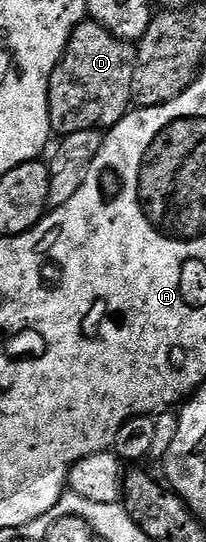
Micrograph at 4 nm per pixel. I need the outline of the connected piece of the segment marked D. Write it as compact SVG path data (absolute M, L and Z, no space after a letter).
M82 21L74 27L61 61L49 78L49 126L64 137L84 130L101 131L114 127L130 110L133 98L133 74L139 62L139 51L132 42L117 38L94 21Z

